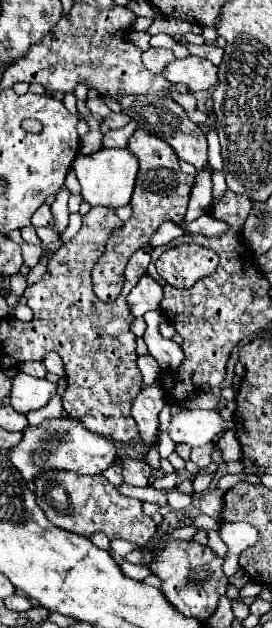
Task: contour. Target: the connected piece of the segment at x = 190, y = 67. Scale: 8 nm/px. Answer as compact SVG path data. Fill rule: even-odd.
M188 56L184 60L170 62L170 66L166 66L162 76L168 82L188 86L188 92L194 94L194 92L214 88L218 82L216 72L218 72L218 68L210 60L198 58L198 56Z

